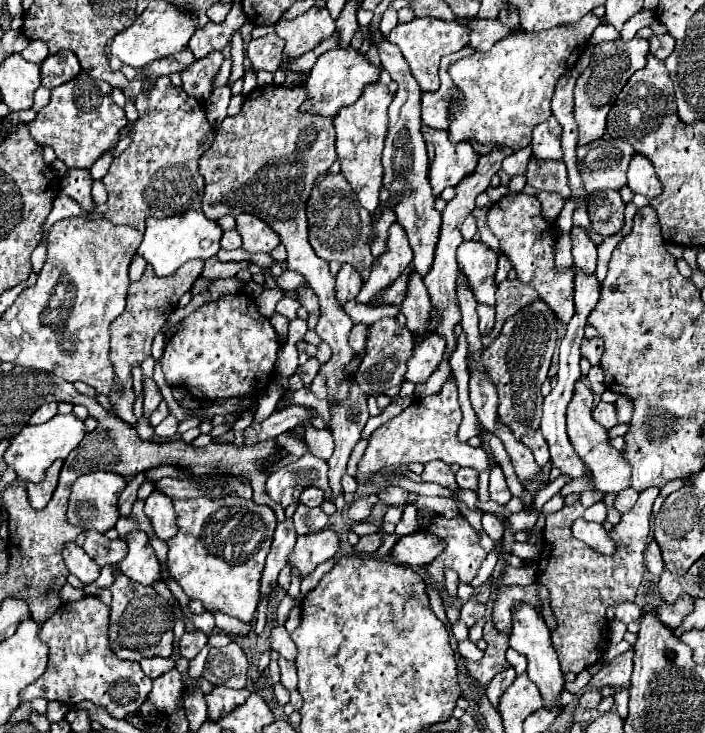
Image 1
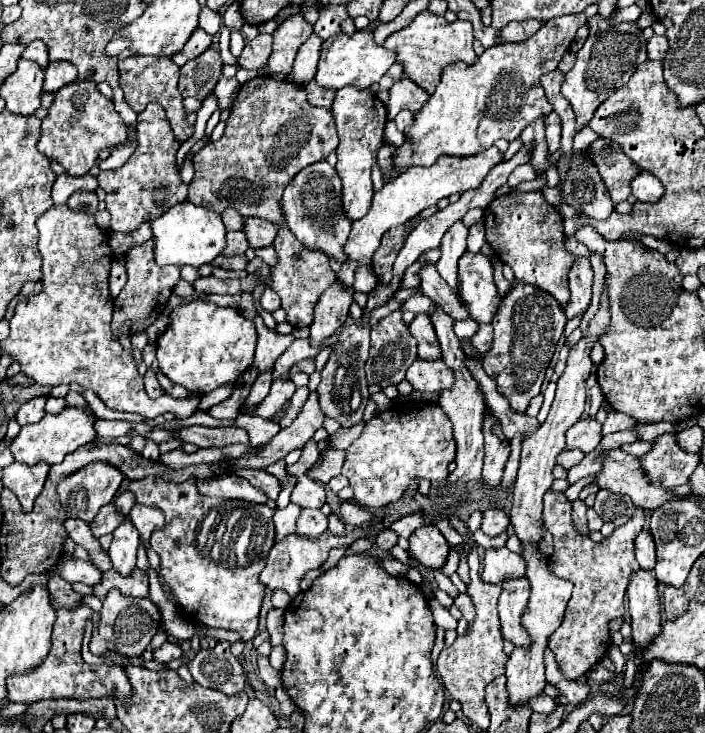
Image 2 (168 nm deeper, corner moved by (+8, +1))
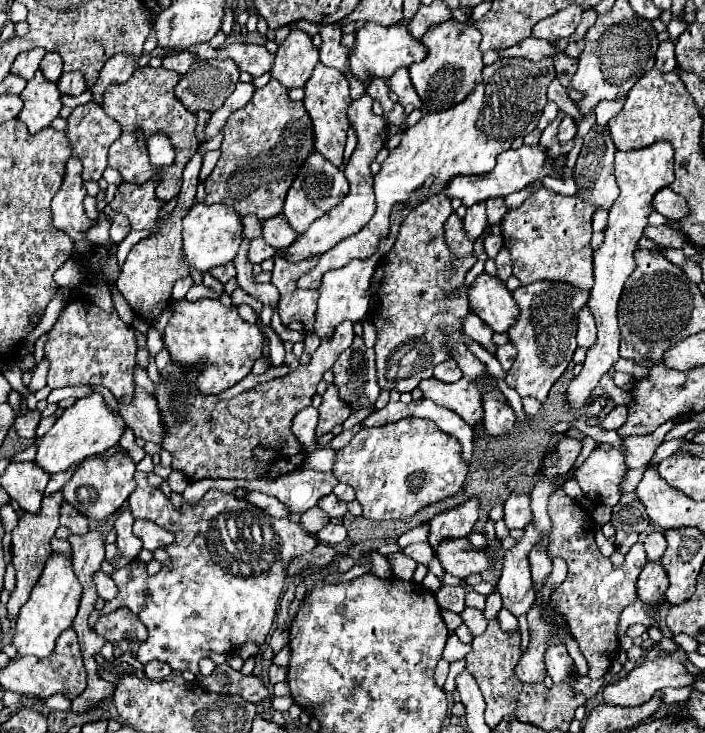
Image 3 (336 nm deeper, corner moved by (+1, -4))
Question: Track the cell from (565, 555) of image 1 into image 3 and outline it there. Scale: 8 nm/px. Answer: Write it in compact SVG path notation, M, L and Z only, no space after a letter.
M557 488L549 496L547 512L551 518L551 540L547 546L547 554L549 558L563 558L569 566L565 582L551 594L551 606L555 614L563 616L569 624L571 634L579 642L579 648L589 662L589 676L597 680L609 670L619 652L619 638L615 634L619 616L623 608L637 598L635 582L647 562L647 556L643 544L635 544L627 554L625 564L621 568L615 568L595 544L595 522L591 520L591 516L561 488Z

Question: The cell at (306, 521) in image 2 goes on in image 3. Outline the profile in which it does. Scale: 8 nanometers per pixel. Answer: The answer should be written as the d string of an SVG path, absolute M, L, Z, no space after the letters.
M327 524L319 534L317 534L319 542L325 542L325 544L339 544L347 538L347 530L341 526L341 524Z

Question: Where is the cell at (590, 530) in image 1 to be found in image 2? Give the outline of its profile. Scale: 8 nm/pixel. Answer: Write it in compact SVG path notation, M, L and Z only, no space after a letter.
M576 499L572 503L572 527L582 533L588 535L588 527L586 527L586 505L582 499Z

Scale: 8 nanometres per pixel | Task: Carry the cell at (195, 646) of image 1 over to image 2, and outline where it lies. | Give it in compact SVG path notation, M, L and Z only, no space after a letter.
M166 641L162 647L158 647L158 649L154 649L154 659L156 661L162 661L162 663L168 663L168 661L172 661L172 659L178 659L182 655L182 647L180 647L180 643L170 643L170 641Z

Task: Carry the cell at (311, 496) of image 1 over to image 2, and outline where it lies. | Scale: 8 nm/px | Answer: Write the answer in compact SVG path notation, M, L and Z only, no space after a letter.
M302 475L298 477L298 483L292 491L292 503L300 507L320 509L326 503L326 491L316 481L312 481L308 475Z

